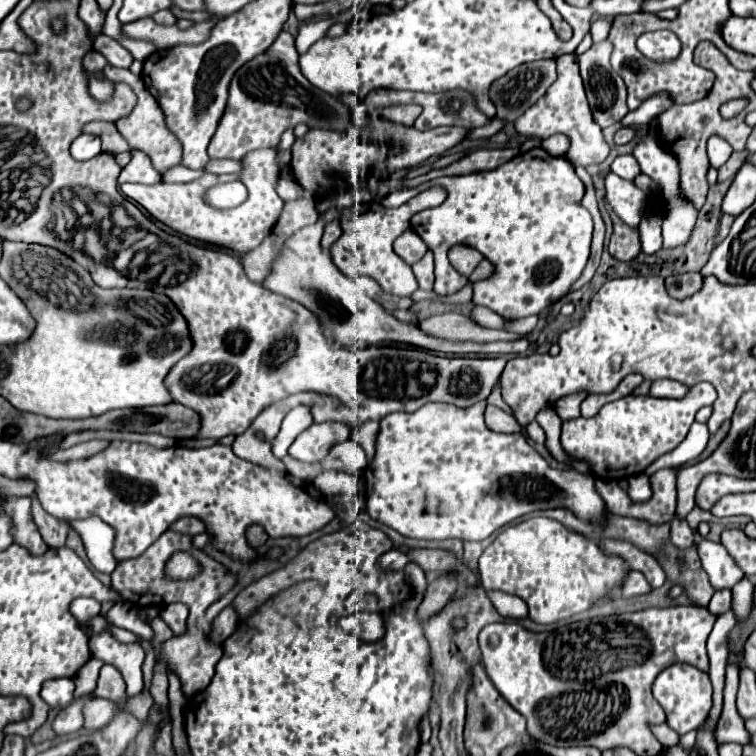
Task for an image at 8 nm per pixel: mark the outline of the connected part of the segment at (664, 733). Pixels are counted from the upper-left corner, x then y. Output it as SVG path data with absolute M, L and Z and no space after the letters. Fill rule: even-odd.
M666 724L653 725L650 729L664 747L677 745L679 742L679 735Z

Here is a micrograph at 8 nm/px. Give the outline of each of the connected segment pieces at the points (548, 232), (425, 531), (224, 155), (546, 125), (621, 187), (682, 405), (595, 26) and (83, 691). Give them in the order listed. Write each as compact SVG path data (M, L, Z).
M536 147L516 155L514 159L492 171L478 171L460 177L440 177L434 181L426 181L418 187L396 189L390 195L386 195L380 203L384 207L398 207L398 203L406 203L414 195L432 187L432 183L446 187L448 199L440 207L416 213L412 217L412 229L422 237L422 241L434 253L433 290L438 295L452 295L462 289L462 285L468 283L464 275L460 275L452 265L448 265L448 249L458 243L474 247L494 265L494 273L488 279L474 283L474 303L496 311L506 321L538 315L546 305L558 301L566 293L566 289L570 289L570 285L580 277L590 255L592 217L580 205L580 199L584 195L584 185L576 177L574 167L564 157L550 157L542 147Z
M486 401L476 403L472 407L466 407L466 409L460 409L460 407L450 405L450 403L428 403L428 405L422 405L414 413L390 413L390 415L386 415L380 421L380 429L378 429L378 435L376 435L376 455L374 455L372 463L368 465L368 469L364 473L364 487L366 487L366 497L368 497L366 509L368 509L370 517L374 521L380 521L380 523L392 527L394 531L398 531L404 537L412 537L412 539L454 539L456 537L456 539L462 539L462 541L482 541L482 539L490 537L496 529L504 527L506 523L510 523L510 521L514 521L514 519L518 519L526 513L546 511L546 509L554 509L554 507L570 509L570 511L574 511L576 517L580 517L584 521L592 521L592 523L604 521L602 513L606 513L606 507L602 505L602 499L598 497L598 493L594 489L594 477L592 475L582 475L574 469L568 469L568 471L552 469L544 461L544 457L532 445L526 443L526 439L520 433L504 435L504 433L490 431L484 425L484 407L486 407Z
M282 31L276 37L276 43L272 49L266 53L254 57L248 61L232 79L230 83L230 97L226 111L220 119L220 125L210 141L208 155L212 159L242 159L248 151L260 149L260 147L274 147L280 141L280 135L288 127L296 127L298 123L306 123L308 127L320 127L320 129L336 129L336 131L346 131L352 129L352 107L340 103L332 95L316 89L306 81L306 77L300 73L298 67L298 53L294 47L294 37L288 31Z
M562 55L556 59L556 63L558 63L558 79L548 87L548 91L536 101L534 107L530 107L524 115L520 115L514 121L514 129L520 135L532 135L532 137L540 137L540 139L546 139L554 133L562 133L562 135L570 137L570 149L566 151L564 157L574 167L578 167L578 165L588 167L592 163L600 163L606 159L610 149L602 137L602 129L594 123L592 109L590 109L586 93L584 93L584 83L578 73L576 55Z
M611 171L605 176L604 185L606 197L622 221L628 225L638 225L642 219L642 209L646 207L646 193L638 189L634 181L620 179Z
M698 383L688 389L682 399L654 399L650 395L628 395L618 401L606 403L598 415L584 419L564 421L560 443L566 453L576 459L586 459L596 477L626 479L642 473L652 461L676 449L690 431L694 415L704 405L714 403L714 387Z
M606 17L596 19L596 21L592 23L592 29L590 29L592 39L594 39L594 41L604 41L604 39L608 37L608 33L610 33L610 25L612 25L612 19L606 19Z
M92 657L92 659L78 671L78 675L74 677L74 683L76 683L74 699L84 697L84 695L90 695L90 693L96 689L96 679L98 679L98 673L100 673L100 665L102 665L102 661L98 661L98 659Z

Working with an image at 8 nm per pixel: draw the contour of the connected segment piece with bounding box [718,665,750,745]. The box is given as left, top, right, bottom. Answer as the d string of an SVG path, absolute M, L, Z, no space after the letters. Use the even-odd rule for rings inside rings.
M728 665L726 687L724 687L724 709L718 723L718 743L734 741L740 745L750 743L750 733L744 727L744 719L736 711L736 691L738 691L738 669Z

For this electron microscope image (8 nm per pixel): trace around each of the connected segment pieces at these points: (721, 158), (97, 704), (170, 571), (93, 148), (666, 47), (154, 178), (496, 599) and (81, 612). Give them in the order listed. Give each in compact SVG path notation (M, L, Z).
M714 135L714 137L710 137L708 139L708 157L710 157L710 165L714 165L714 167L720 167L720 165L724 165L726 161L728 161L728 157L732 155L732 147L722 139L722 137L718 137L718 135Z
M88 699L84 703L82 715L84 715L84 729L90 729L90 731L100 729L114 715L114 703L106 699Z
M176 553L166 567L166 575L170 579L190 579L198 573L198 563L192 561L186 553Z
M78 135L72 145L70 145L70 153L74 159L78 161L86 161L86 159L92 159L94 155L98 155L102 149L100 149L100 139L94 137L94 135Z
M654 31L644 33L640 37L640 51L644 53L646 59L654 63L674 61L680 55L680 49L682 49L680 39L670 31Z
M132 149L132 159L130 163L122 169L118 183L144 183L144 185L154 185L162 181L160 173L150 165L150 157L146 157L142 151Z
M488 591L486 595L488 595L488 599L492 601L492 605L496 607L496 611L498 611L502 617L514 617L514 619L528 617L526 603L524 603L520 597L506 595L506 593L500 593L500 591Z
M80 597L70 605L70 613L80 621L88 621L88 617L96 617L100 613L100 603L96 599L88 599L88 597Z

